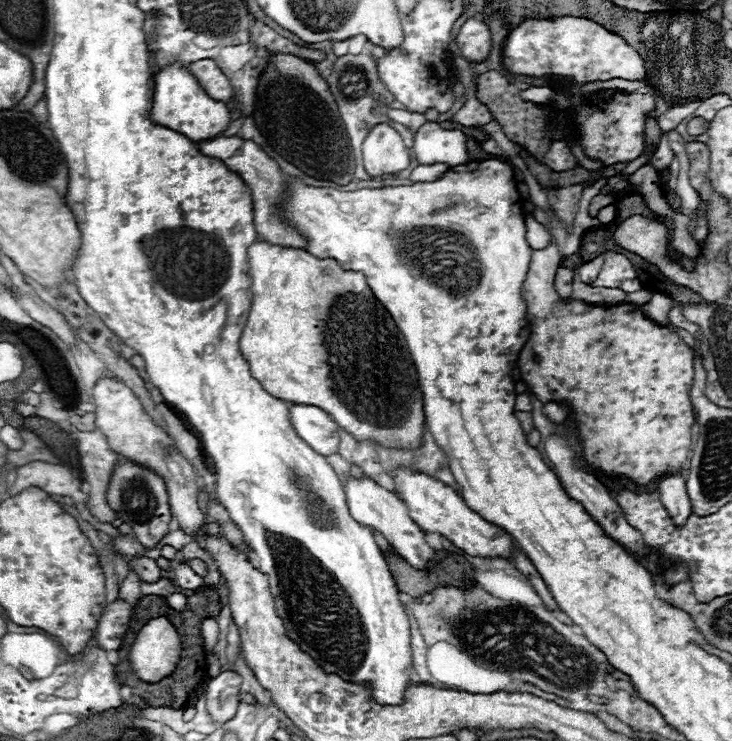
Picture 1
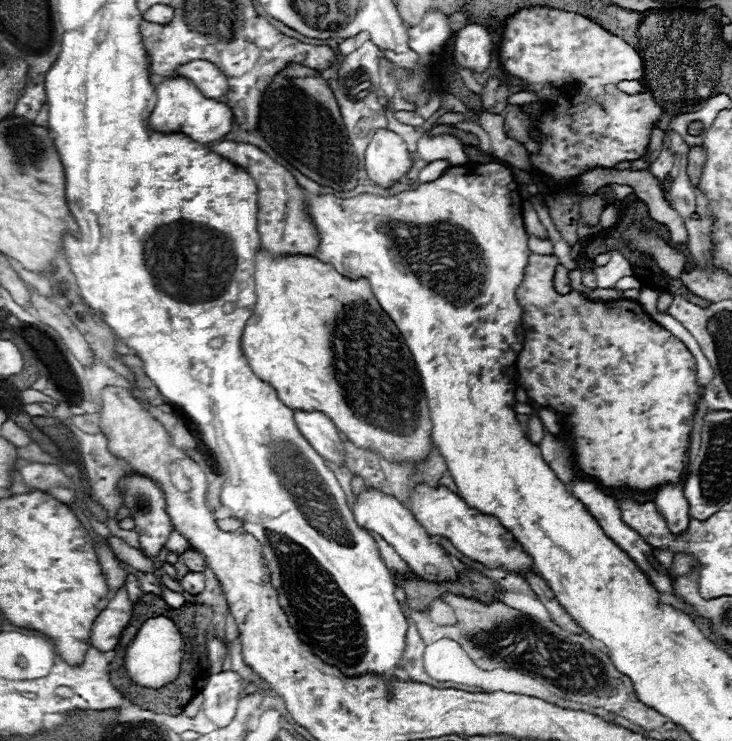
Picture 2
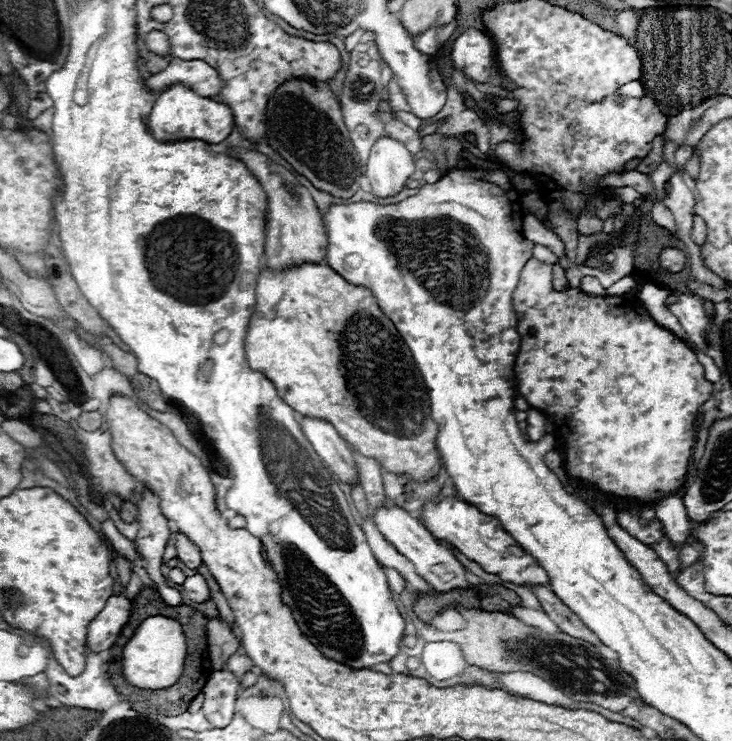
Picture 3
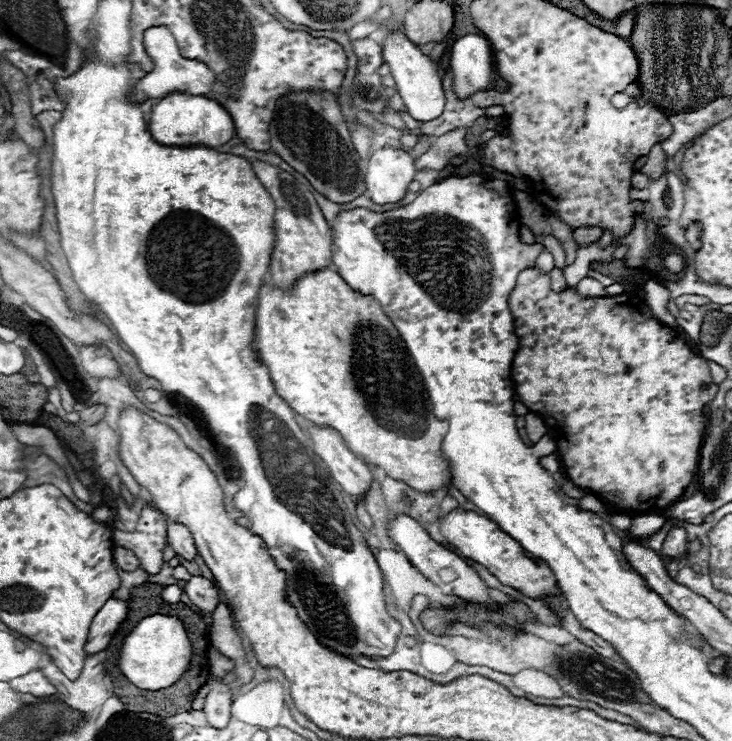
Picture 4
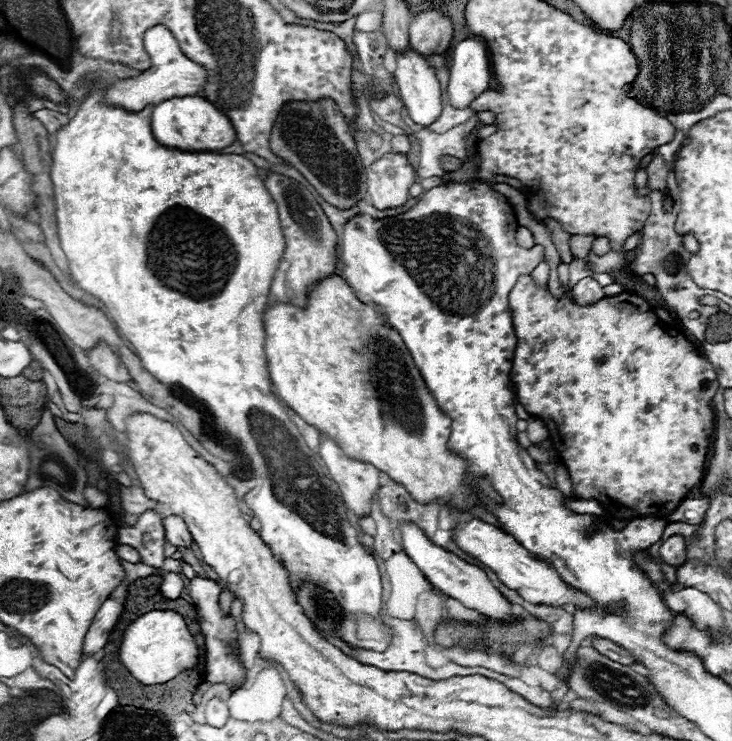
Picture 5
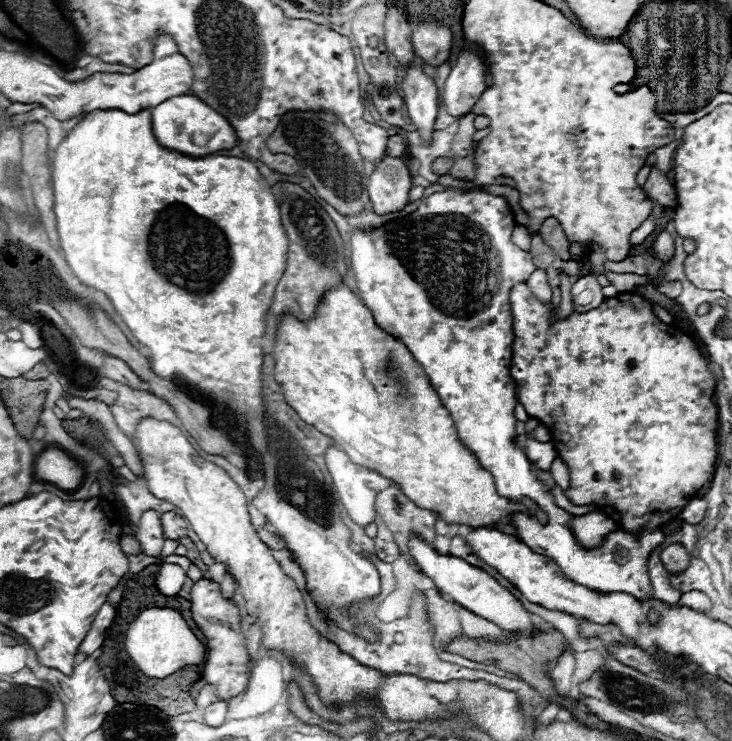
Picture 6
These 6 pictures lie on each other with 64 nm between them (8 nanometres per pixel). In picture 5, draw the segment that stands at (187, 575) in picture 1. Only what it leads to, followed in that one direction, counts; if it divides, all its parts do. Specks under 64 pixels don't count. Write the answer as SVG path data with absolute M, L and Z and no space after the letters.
M192 578L190 580L190 596L198 614L198 624L200 630L206 638L206 682L210 684L228 684L230 690L238 690L242 688L242 684L246 682L246 668L244 664L238 660L234 648L236 648L236 640L238 640L238 632L236 632L236 622L234 618L222 612L218 598L220 598L220 586L214 580L208 578Z

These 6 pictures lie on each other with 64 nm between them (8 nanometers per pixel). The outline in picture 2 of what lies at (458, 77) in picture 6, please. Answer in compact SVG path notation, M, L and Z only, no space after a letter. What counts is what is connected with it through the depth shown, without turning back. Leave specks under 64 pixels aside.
M466 24L454 40L454 60L462 68L470 68L474 72L486 72L492 50L492 34L480 24Z

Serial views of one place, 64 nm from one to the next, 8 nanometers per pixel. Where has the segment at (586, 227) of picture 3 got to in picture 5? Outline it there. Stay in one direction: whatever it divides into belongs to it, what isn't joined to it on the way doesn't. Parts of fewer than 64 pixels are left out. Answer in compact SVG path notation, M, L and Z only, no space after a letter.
M572 236L570 238L570 252L574 258L584 258L592 248L594 236Z

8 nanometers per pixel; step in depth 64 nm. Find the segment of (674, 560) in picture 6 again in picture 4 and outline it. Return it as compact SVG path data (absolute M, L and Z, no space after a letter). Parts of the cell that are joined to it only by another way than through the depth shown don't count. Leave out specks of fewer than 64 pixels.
M672 528L664 540L664 546L660 550L662 556L670 556L676 560L682 560L688 550L688 536L684 528Z

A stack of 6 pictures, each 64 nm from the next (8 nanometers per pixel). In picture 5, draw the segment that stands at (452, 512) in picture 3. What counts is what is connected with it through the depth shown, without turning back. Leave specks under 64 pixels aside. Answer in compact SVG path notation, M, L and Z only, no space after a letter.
M478 518L462 522L460 526L456 526L454 534L452 534L454 542L468 552L470 556L478 558L482 564L486 564L488 568L492 568L498 578L512 590L520 592L520 596L532 604L546 604L546 606L562 606L562 604L570 604L574 608L588 608L592 606L592 598L586 596L580 590L570 588L560 574L556 572L556 568L552 564L548 564L546 560L542 560L540 556L528 552L514 536L502 532L500 528L486 524Z

